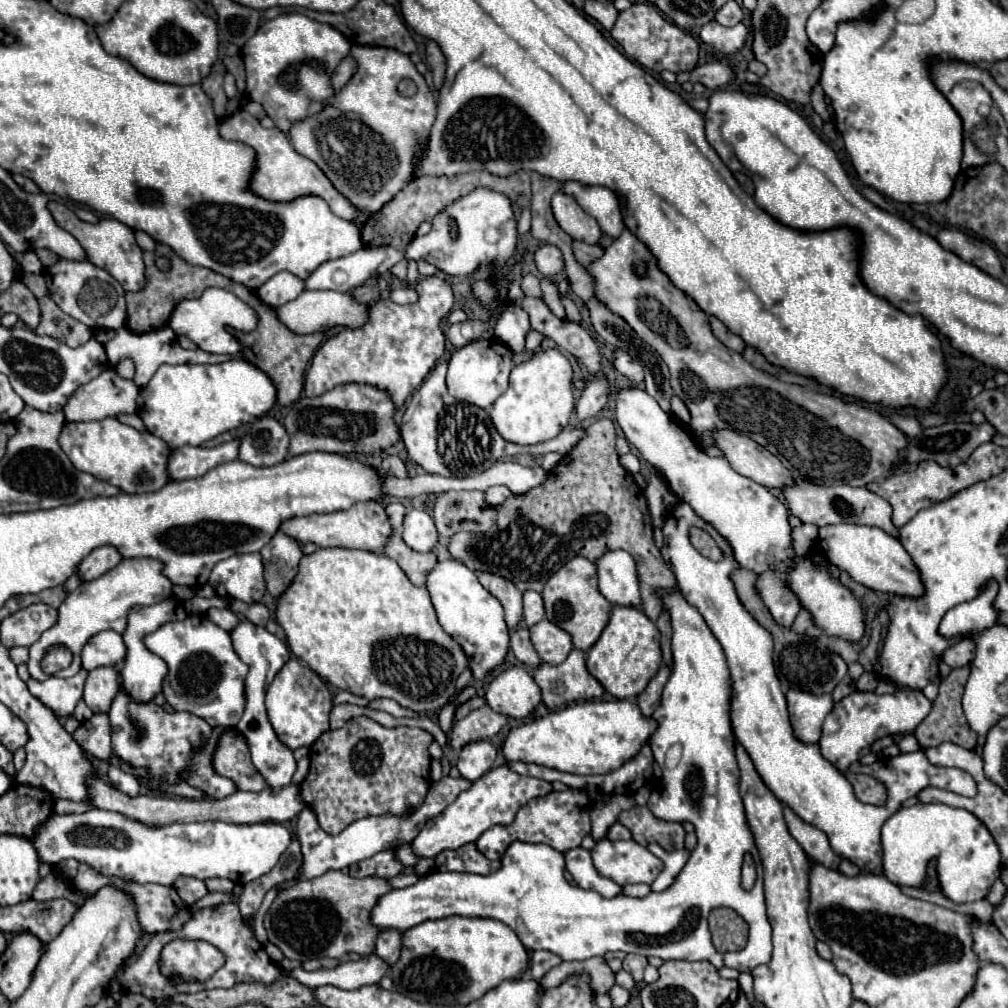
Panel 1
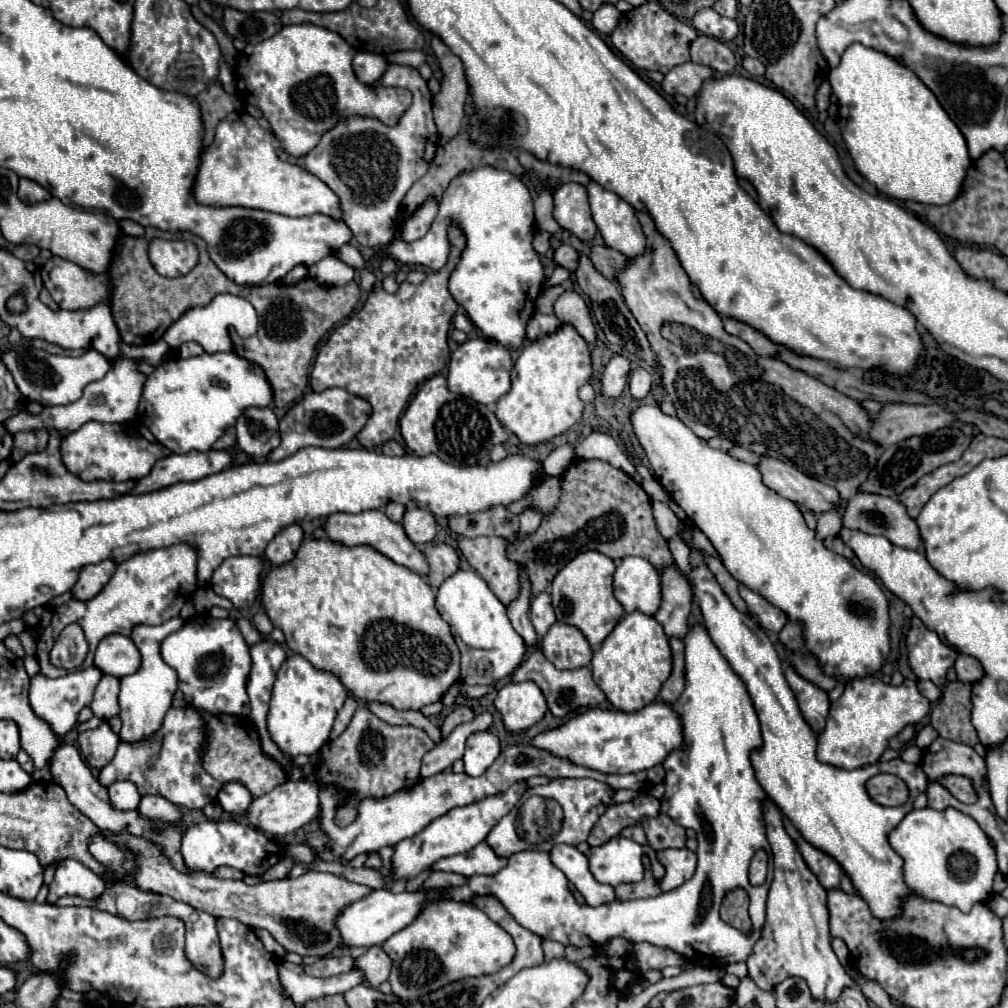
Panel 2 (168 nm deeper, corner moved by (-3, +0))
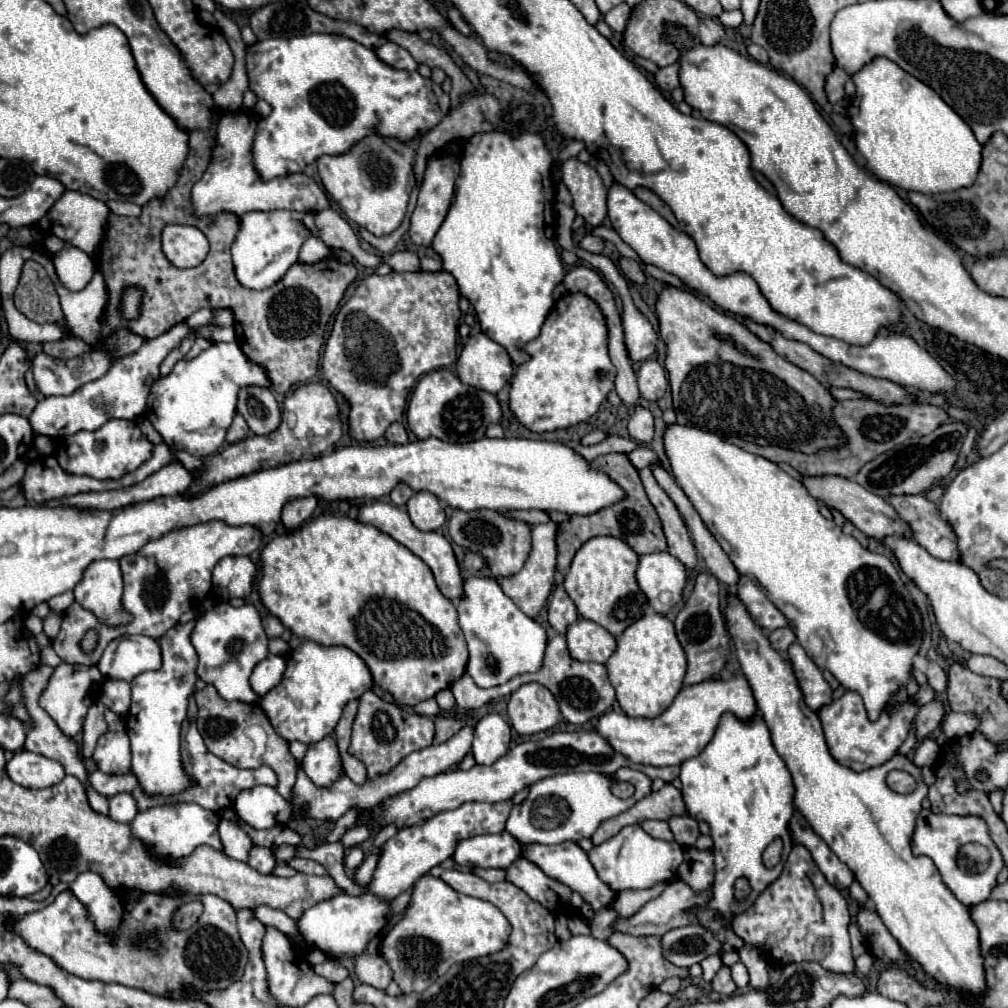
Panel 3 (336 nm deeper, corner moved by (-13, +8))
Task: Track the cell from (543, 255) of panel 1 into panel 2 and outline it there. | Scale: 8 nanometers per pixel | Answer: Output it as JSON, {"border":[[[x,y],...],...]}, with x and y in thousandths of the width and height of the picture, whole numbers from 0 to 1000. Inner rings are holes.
{"border":[[[556,243],[550,249],[550,261],[567,271],[571,267],[571,263],[573,263],[573,249],[569,245],[565,245],[565,243]]]}

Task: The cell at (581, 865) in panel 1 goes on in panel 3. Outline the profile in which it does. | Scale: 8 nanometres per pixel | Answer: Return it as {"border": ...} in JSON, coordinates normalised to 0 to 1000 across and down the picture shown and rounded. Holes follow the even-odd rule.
{"border":[[[560,834],[558,838],[536,838],[536,836],[524,836],[524,838],[518,838],[518,850],[522,850],[524,854],[528,854],[530,858],[534,858],[546,872],[565,880],[567,884],[575,886],[577,892],[581,896],[585,896],[585,900],[591,904],[591,902],[597,902],[597,900],[603,900],[607,898],[611,886],[593,872],[593,868],[589,866],[589,860],[585,858],[581,846],[569,836],[569,834]]]}

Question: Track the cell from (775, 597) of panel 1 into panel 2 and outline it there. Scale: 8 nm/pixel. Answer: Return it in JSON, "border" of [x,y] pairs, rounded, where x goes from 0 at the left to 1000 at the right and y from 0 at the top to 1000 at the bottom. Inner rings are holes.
{"border":[[[734,580],[734,590],[740,596],[740,600],[744,602],[746,610],[752,614],[756,624],[760,624],[762,628],[774,628],[776,626],[776,622],[782,616],[782,612],[776,604],[772,604],[770,600],[766,600],[754,588],[742,584],[740,580]]]}

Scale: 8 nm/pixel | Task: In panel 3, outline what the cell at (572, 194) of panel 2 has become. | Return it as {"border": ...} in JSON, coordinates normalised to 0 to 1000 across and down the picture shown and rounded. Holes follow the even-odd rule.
{"border":[[[567,156],[558,162],[556,181],[563,186],[569,197],[569,209],[579,215],[581,221],[591,225],[599,219],[603,211],[603,188],[589,166]]]}

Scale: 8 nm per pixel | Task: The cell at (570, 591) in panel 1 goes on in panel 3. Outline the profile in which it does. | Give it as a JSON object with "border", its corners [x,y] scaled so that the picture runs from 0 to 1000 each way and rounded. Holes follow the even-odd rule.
{"border":[[[587,533],[581,537],[567,555],[560,576],[560,582],[565,594],[571,598],[575,612],[597,620],[609,632],[635,614],[641,592],[631,578],[631,563],[633,551],[621,537],[613,533]]]}

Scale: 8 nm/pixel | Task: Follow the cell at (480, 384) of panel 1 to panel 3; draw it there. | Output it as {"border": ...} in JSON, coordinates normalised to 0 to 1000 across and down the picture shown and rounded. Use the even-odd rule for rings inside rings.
{"border":[[[480,330],[466,332],[452,366],[458,380],[484,390],[494,390],[508,374],[508,358],[502,346]]]}

